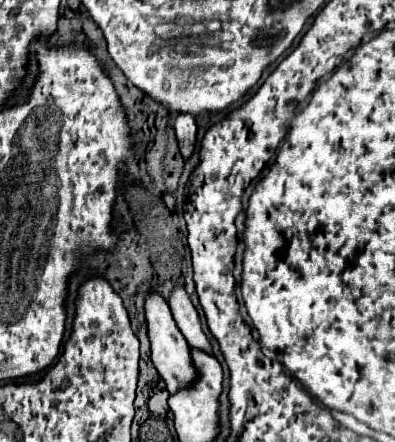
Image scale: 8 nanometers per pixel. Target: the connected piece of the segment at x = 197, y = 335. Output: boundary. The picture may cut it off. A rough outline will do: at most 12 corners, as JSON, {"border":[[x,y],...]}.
{"border":[[184,287],[174,289],[170,305],[178,329],[192,349],[212,355],[198,313]]}

